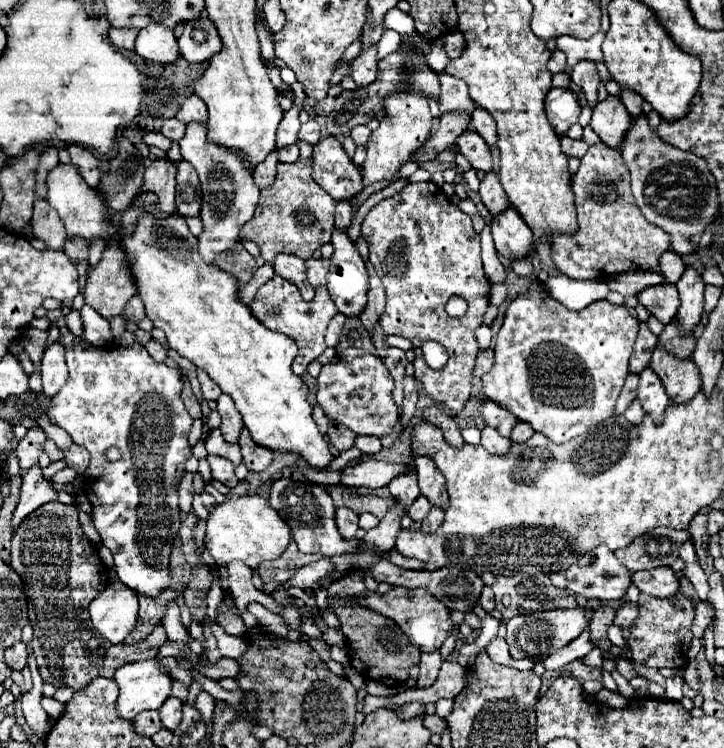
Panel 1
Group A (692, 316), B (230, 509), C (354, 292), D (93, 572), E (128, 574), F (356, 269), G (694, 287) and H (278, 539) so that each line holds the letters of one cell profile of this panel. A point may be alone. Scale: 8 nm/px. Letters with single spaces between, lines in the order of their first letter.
A G
B H
C F
D
E

